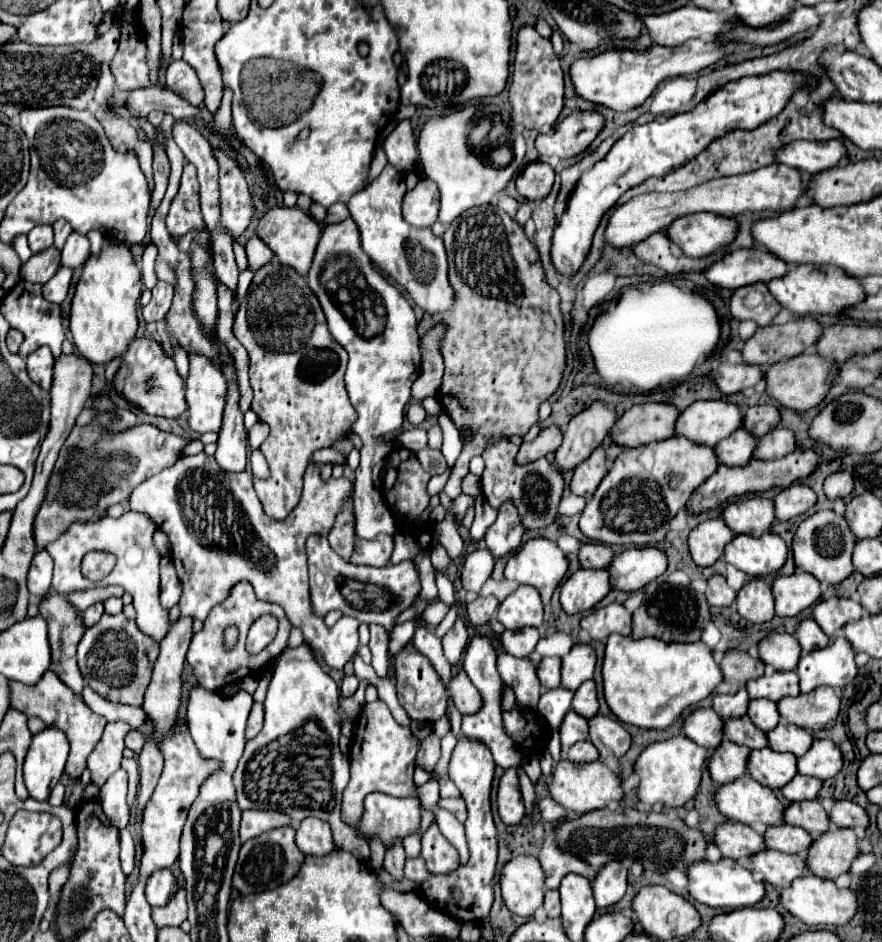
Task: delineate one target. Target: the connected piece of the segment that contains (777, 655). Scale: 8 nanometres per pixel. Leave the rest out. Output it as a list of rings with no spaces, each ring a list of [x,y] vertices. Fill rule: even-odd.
[[[772,633],[758,643],[758,655],[768,667],[776,671],[790,671],[798,665],[800,645],[788,633]]]

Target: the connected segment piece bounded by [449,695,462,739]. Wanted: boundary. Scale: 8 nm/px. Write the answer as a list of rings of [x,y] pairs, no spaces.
[[[450,695],[450,700],[449,700],[449,705],[450,705],[450,709],[452,711],[452,715],[451,715],[451,727],[452,727],[454,736],[457,739],[459,739],[459,734],[460,734],[460,731],[461,731],[462,715],[456,709],[451,695]]]

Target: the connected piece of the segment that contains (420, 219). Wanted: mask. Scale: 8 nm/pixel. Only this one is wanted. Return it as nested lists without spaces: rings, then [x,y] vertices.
[[[420,179],[418,185],[404,195],[402,215],[414,227],[432,227],[438,217],[438,187],[430,179]]]

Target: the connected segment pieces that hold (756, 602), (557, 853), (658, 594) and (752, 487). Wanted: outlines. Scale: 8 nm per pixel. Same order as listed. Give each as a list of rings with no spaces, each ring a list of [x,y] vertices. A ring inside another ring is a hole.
[[[766,579],[748,581],[736,595],[738,613],[752,623],[766,623],[774,613],[774,599],[770,593],[770,583]]]
[[[548,837],[540,855],[538,855],[538,861],[546,873],[546,889],[558,889],[560,885],[560,879],[566,875],[566,873],[578,873],[578,875],[584,875],[588,877],[590,881],[594,879],[596,871],[588,869],[588,865],[578,859],[578,857],[570,857],[568,853],[562,853],[554,841],[554,837]]]
[[[650,583],[644,589],[644,601],[632,615],[632,639],[642,637],[658,637],[662,641],[698,641],[700,633],[710,619],[708,615],[708,603],[702,593],[682,587],[682,585],[668,585],[668,583]]]
[[[794,451],[788,457],[782,457],[778,461],[756,461],[756,459],[752,459],[752,463],[748,463],[744,467],[734,467],[734,469],[720,467],[710,479],[706,479],[698,487],[698,491],[692,499],[692,503],[688,505],[688,509],[692,513],[702,513],[706,509],[716,509],[722,501],[726,501],[730,497],[736,497],[736,495],[766,491],[770,487],[782,487],[782,489],[790,487],[796,479],[802,479],[802,477],[810,475],[816,469],[816,461],[818,461],[818,455],[814,451],[802,451],[802,453]]]

